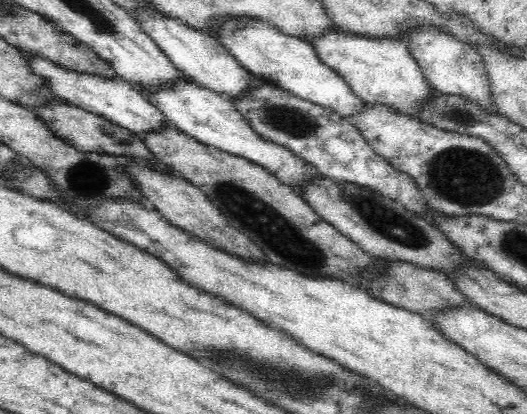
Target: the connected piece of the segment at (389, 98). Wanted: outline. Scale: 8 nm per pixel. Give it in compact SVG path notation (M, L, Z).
M333 26L317 33L317 37L303 37L323 64L329 66L345 81L352 93L362 101L382 103L399 114L412 117L425 97L431 97L430 86L421 75L417 62L411 57L409 48L399 39L392 37L367 37L361 33L347 33Z

